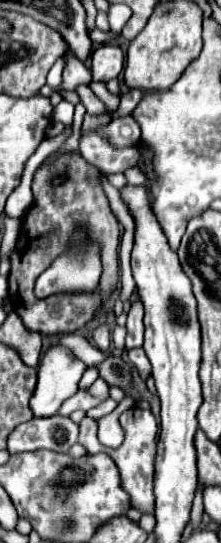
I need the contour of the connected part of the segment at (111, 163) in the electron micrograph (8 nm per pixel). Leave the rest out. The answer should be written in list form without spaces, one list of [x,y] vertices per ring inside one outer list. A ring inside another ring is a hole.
[[[96,133],[82,135],[78,151],[90,165],[106,173],[124,173],[136,165],[136,147],[116,149]]]

